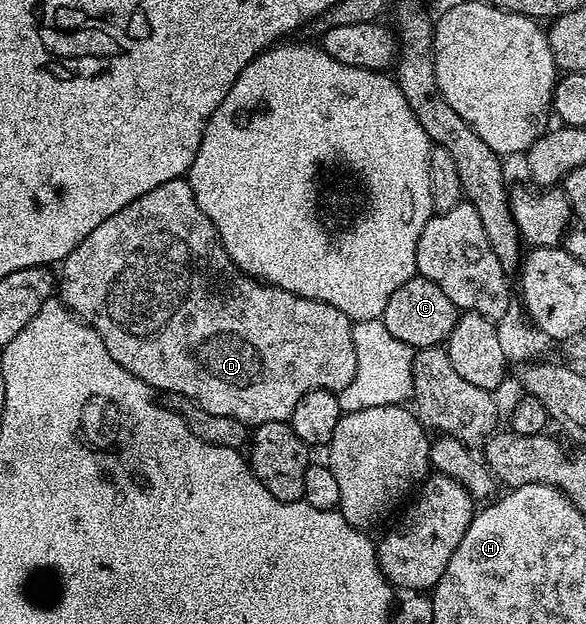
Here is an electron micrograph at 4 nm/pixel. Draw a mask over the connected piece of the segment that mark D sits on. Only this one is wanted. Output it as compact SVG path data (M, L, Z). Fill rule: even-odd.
M185 178L164 181L164 185L156 185L144 197L136 197L132 205L124 205L120 213L108 217L68 257L60 264L60 299L67 311L78 316L83 323L87 323L92 330L104 341L104 349L112 353L112 361L128 373L132 373L140 381L144 381L158 393L182 395L190 399L200 409L220 417L232 417L236 421L249 425L251 428L259 427L262 423L284 423L289 420L292 409L296 409L296 401L304 397L309 391L332 391L339 393L351 384L356 374L356 350L352 343L352 320L340 309L328 305L324 301L316 301L308 297L300 297L296 293L288 293L270 283L264 283L245 275L235 267L228 257L226 250L218 239L212 221L196 205L196 197L192 193L189 182Z

